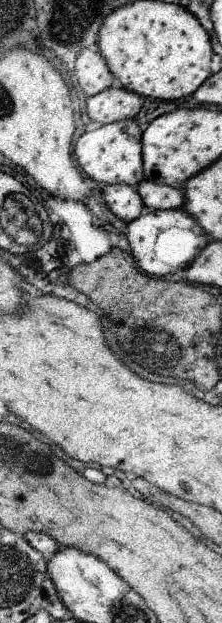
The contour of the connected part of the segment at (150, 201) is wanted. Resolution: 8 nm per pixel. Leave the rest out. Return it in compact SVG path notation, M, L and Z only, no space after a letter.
M144 180L139 183L137 191L140 192L147 210L183 208L183 193L173 189L173 186L158 184L153 180Z

